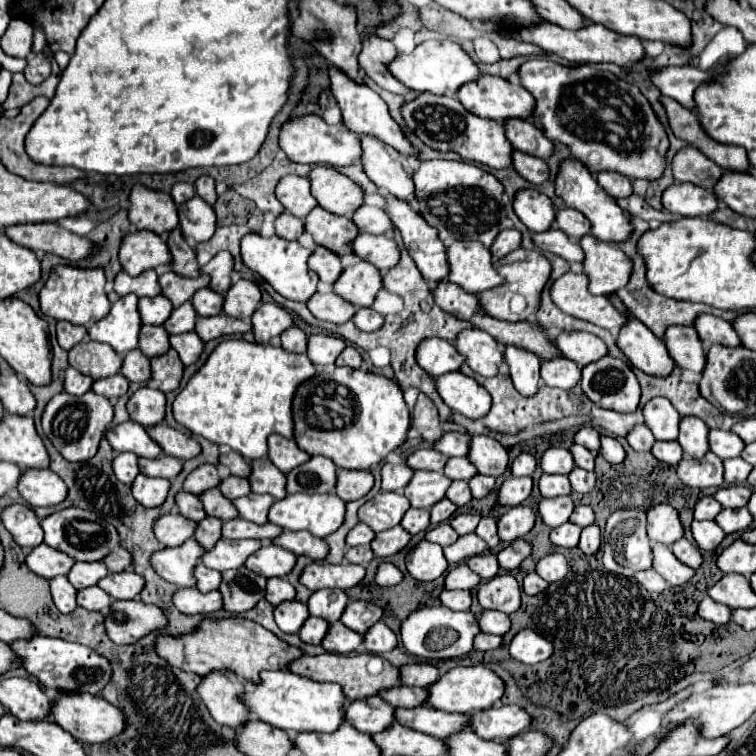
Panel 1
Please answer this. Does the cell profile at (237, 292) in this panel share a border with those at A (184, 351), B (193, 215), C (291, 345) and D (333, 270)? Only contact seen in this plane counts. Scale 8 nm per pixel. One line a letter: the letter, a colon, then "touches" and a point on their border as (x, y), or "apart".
A: apart
B: apart
C: apart
D: apart

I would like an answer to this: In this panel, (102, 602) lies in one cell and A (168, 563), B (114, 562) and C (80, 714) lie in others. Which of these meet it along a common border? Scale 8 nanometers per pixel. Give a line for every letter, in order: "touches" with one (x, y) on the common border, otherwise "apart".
A: apart
B: apart
C: apart

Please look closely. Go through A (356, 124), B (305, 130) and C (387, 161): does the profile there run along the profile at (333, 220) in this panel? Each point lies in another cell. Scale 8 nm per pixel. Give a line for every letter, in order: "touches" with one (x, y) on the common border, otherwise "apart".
A: apart
B: apart
C: apart

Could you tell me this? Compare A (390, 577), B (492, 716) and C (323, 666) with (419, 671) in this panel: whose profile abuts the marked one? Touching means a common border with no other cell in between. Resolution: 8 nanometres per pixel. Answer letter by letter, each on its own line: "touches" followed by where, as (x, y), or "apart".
A: apart
B: apart
C: touches (398, 676)

